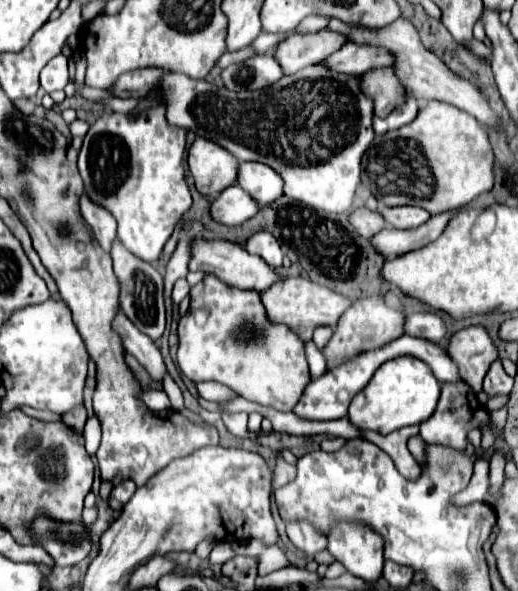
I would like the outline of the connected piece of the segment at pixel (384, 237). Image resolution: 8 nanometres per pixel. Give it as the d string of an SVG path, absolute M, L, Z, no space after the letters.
M452 212L436 214L428 222L424 222L418 228L412 228L412 230L384 228L376 236L372 236L370 242L376 248L376 252L380 252L380 256L384 256L386 260L388 258L396 258L400 254L406 254L410 250L424 248L426 244L434 242L436 236L440 236L444 232L450 216L452 216Z

